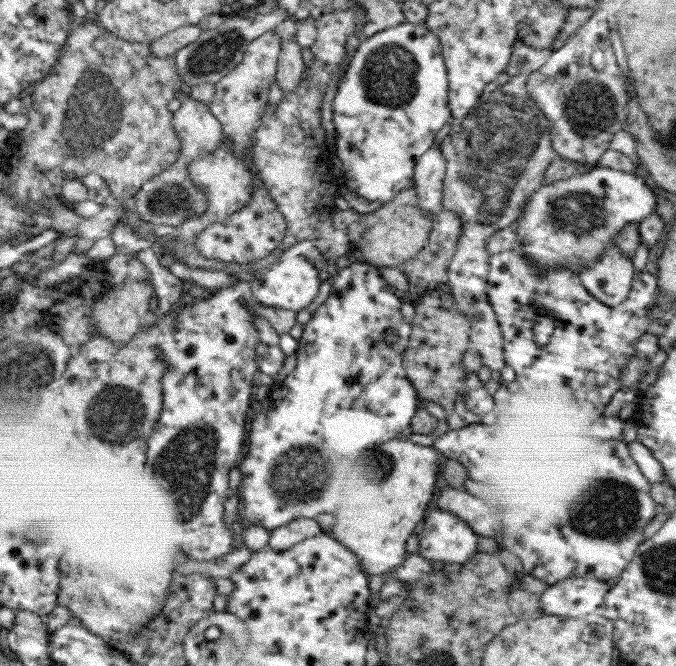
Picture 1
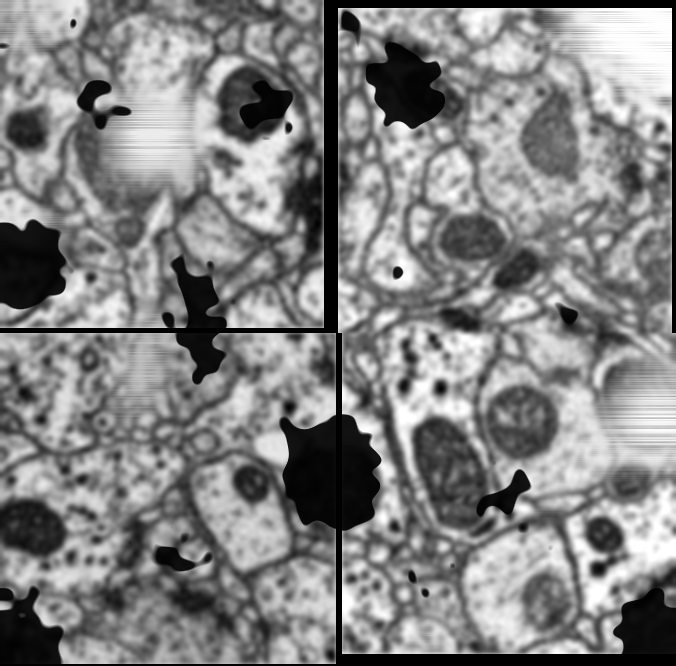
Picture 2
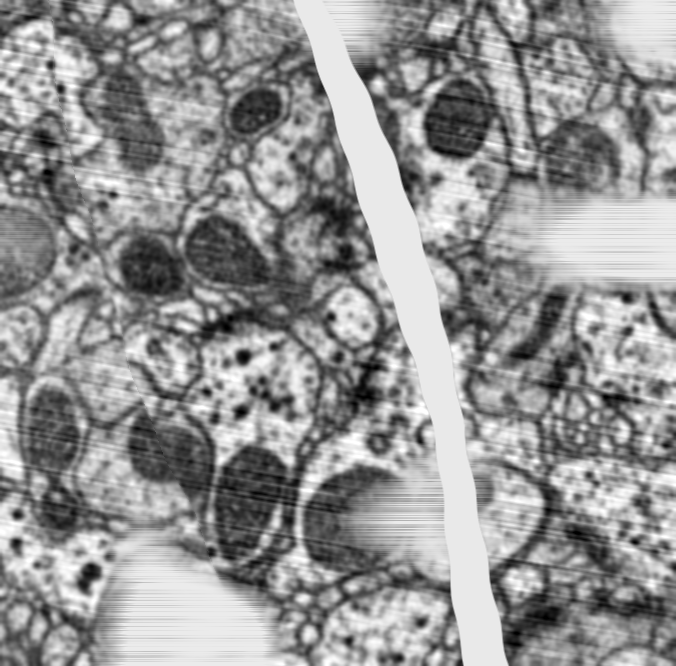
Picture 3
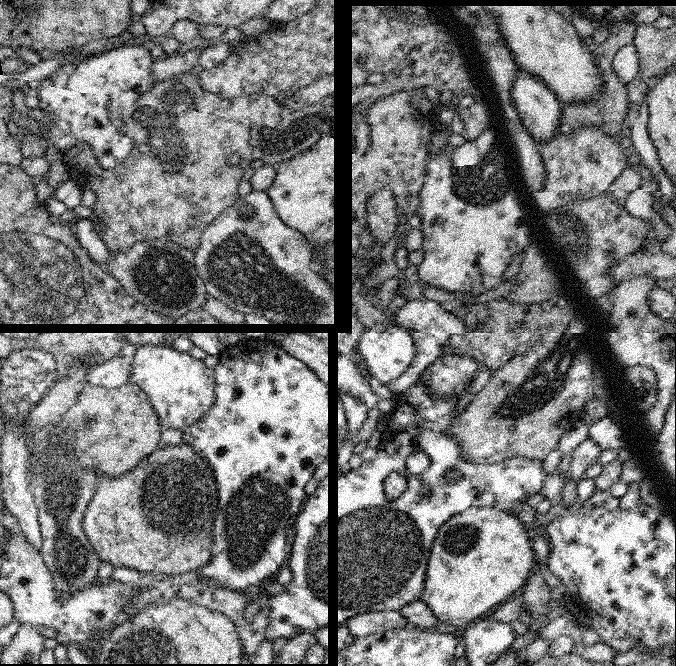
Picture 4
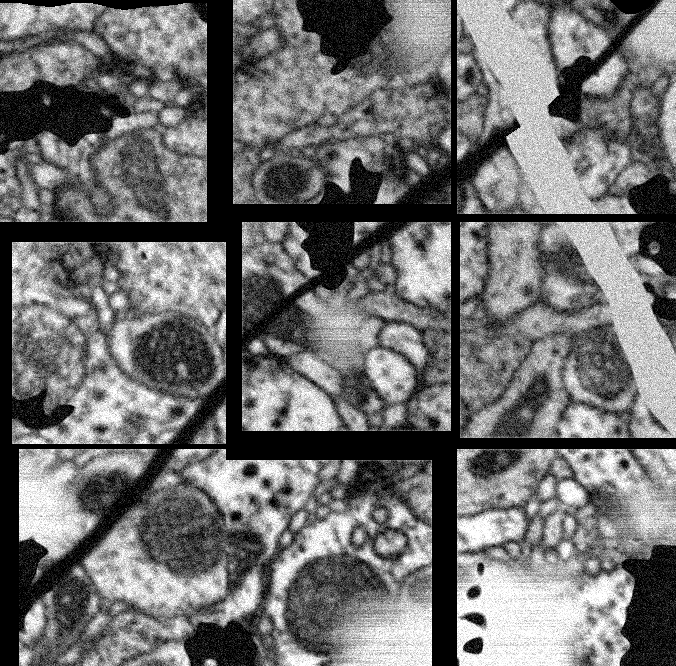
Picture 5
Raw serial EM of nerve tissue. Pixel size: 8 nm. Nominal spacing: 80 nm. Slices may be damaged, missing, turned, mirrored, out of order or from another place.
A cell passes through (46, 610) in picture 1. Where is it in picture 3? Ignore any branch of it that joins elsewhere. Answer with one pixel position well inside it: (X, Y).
(255, 393)

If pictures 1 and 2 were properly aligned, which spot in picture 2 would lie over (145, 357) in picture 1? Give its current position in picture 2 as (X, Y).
(490, 361)

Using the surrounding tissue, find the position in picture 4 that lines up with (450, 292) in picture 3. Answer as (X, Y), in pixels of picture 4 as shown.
(446, 337)

